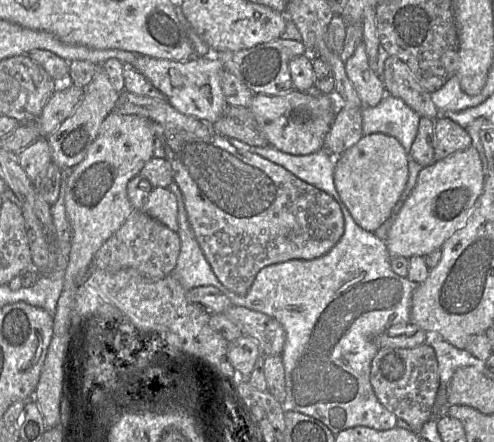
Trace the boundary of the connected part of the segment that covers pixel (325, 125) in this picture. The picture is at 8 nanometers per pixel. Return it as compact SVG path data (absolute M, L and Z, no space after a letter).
M293 89L285 95L256 94L249 109L269 146L291 155L309 155L324 148L325 137L336 116L337 101L333 95Z

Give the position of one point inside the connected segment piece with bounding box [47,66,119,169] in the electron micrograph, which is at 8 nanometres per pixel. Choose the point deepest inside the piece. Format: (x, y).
(69, 143)

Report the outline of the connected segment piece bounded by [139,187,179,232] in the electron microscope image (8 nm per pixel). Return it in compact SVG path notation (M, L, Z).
M153 188L147 202L139 211L144 211L174 232L178 231L178 204L169 188Z

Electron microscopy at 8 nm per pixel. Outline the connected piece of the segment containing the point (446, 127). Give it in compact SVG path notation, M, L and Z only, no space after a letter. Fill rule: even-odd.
M439 116L435 121L435 161L440 161L472 144L468 131L453 120Z

